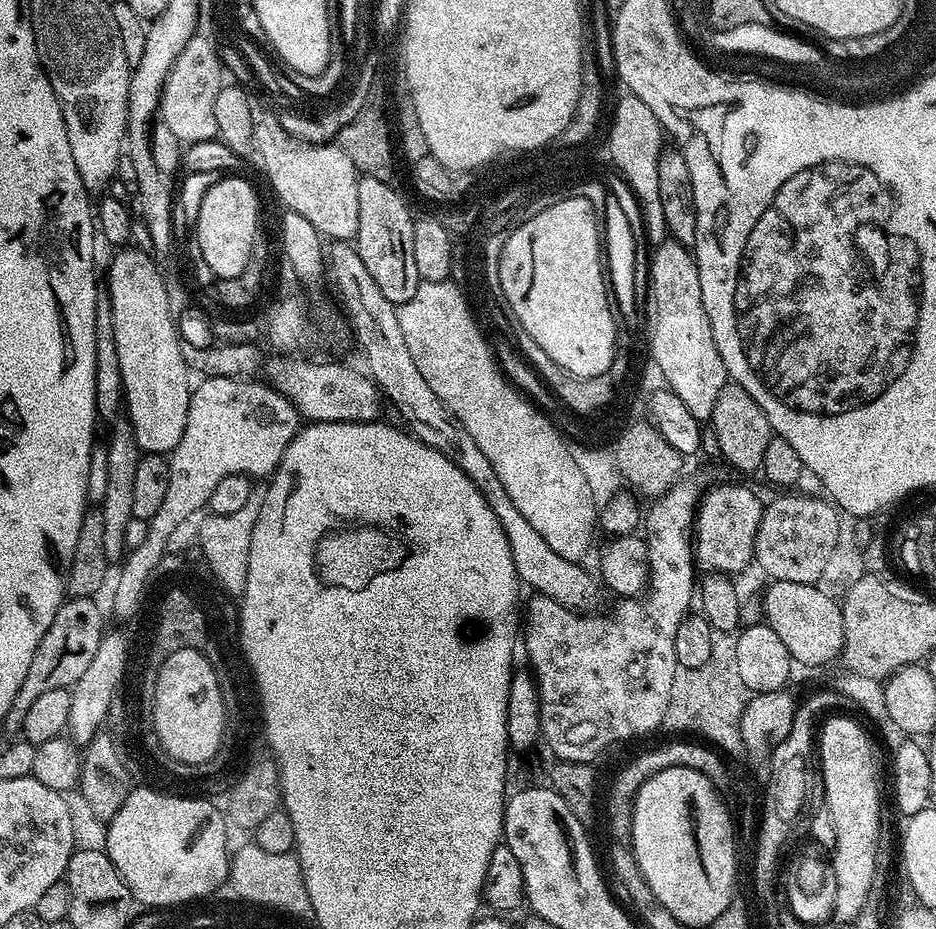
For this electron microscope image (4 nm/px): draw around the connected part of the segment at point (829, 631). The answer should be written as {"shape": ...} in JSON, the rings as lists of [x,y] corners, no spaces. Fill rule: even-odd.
{"shape":[[[772,580],[764,592],[763,619],[772,627],[774,634],[782,638],[786,650],[790,650],[797,665],[809,664],[816,668],[828,664],[844,651],[844,623],[842,622],[841,601],[833,593],[824,591],[816,584],[782,582]]]}

